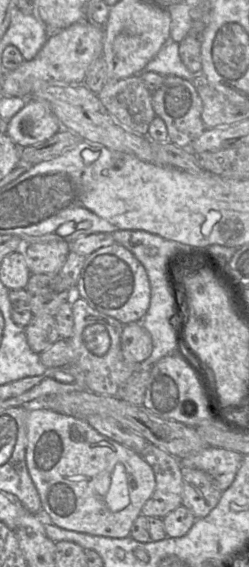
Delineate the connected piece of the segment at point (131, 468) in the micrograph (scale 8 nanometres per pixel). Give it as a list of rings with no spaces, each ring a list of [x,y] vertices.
[[[35,405],[29,408],[27,420],[26,463],[39,493],[42,511],[51,522],[65,530],[93,536],[122,539],[130,536],[135,520],[155,490],[152,467],[130,448],[100,434],[85,419],[60,414]]]

